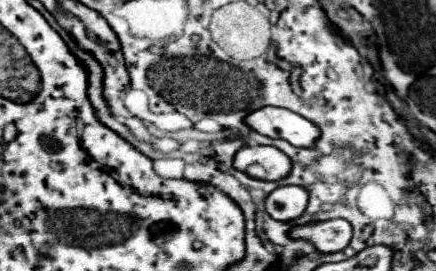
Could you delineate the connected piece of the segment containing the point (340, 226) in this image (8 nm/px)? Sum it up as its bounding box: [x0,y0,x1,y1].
[291,218,353,253]

